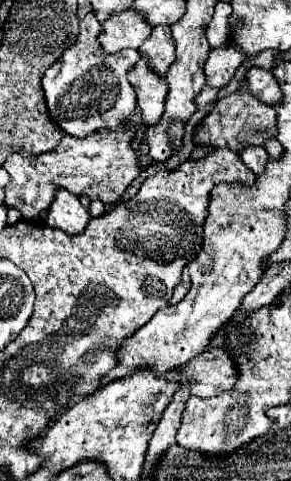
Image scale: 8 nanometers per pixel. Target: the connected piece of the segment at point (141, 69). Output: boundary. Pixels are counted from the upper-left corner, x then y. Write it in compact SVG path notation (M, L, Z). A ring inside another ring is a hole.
M144 55L134 65L134 69L128 73L128 79L130 79L130 83L138 95L138 107L142 111L142 123L146 127L158 123L158 119L162 119L160 115L164 111L164 99L168 95L166 81L162 81L154 75L154 71L148 67Z

